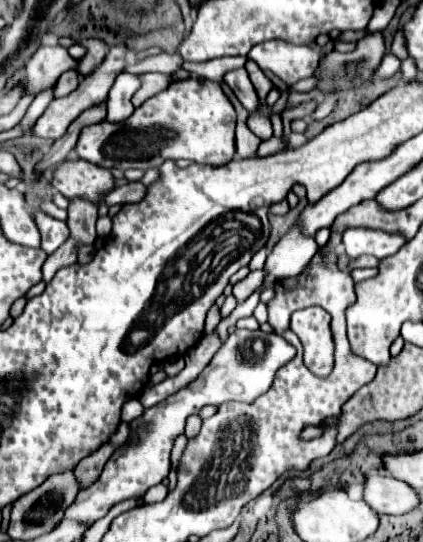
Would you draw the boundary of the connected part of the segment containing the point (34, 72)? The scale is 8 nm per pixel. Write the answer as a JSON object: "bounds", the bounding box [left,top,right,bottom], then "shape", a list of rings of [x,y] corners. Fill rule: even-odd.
{"bounds":[23,44,79,94],"shape":[[[61,44],[41,46],[27,64],[27,76],[23,80],[25,94],[39,94],[41,90],[53,86],[63,72],[75,70],[78,65],[79,61],[71,58],[67,48],[63,48]]]}

